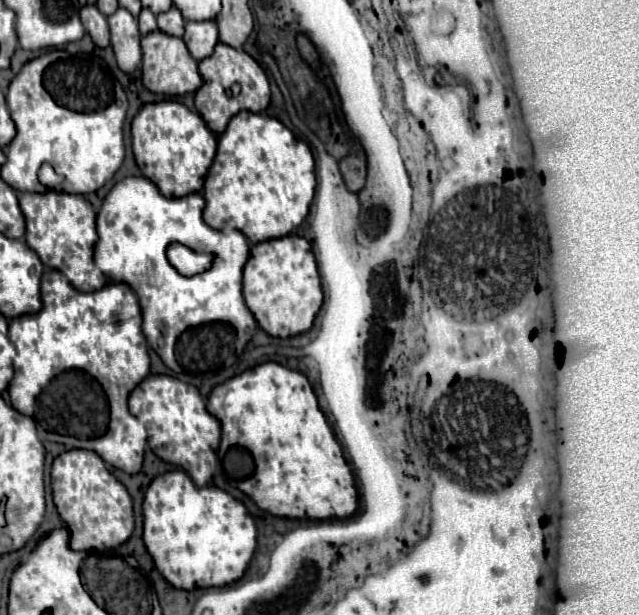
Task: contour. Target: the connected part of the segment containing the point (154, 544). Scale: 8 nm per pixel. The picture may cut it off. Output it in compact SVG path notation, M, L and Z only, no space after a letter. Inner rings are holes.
M181 469L151 481L143 501L143 539L157 571L177 589L193 591L239 581L257 545L255 521L241 501L223 489L197 487Z

